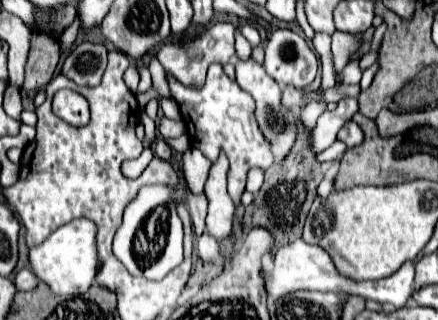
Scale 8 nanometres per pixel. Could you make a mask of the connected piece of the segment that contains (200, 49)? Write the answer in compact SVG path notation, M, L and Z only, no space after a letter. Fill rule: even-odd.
M218 21L208 25L202 31L202 37L196 37L192 41L186 43L162 43L158 47L158 61L162 63L162 67L166 69L166 73L172 73L172 77L176 77L180 83L190 85L192 89L196 89L196 85L204 85L204 77L208 71L208 65L212 63L220 63L226 65L232 57L234 57L234 31L236 27L228 21Z

